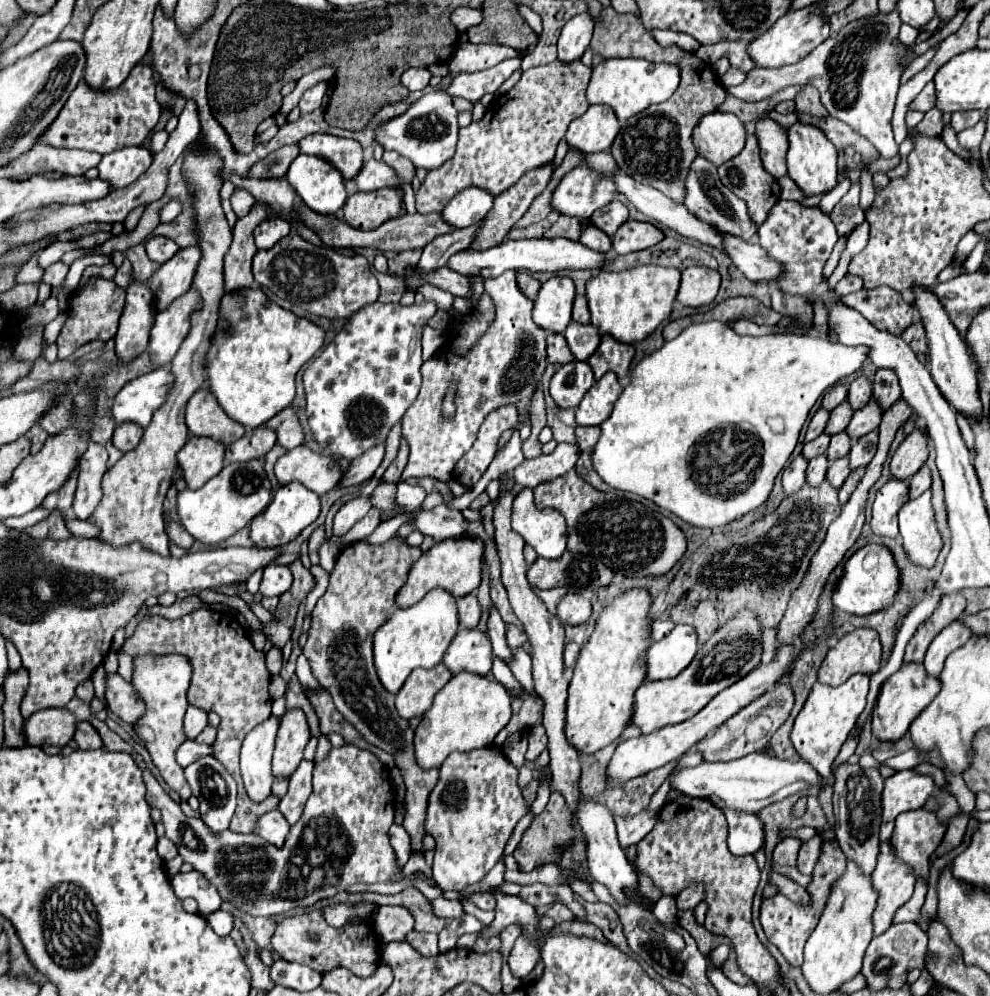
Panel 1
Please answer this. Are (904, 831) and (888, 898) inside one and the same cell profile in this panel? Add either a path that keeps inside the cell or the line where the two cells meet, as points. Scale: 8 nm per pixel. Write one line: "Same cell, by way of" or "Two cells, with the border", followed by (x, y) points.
Two cells, with the border (889, 841), (895, 857), (906, 863), (907, 867), (910, 867), (911, 873), (916, 879)

